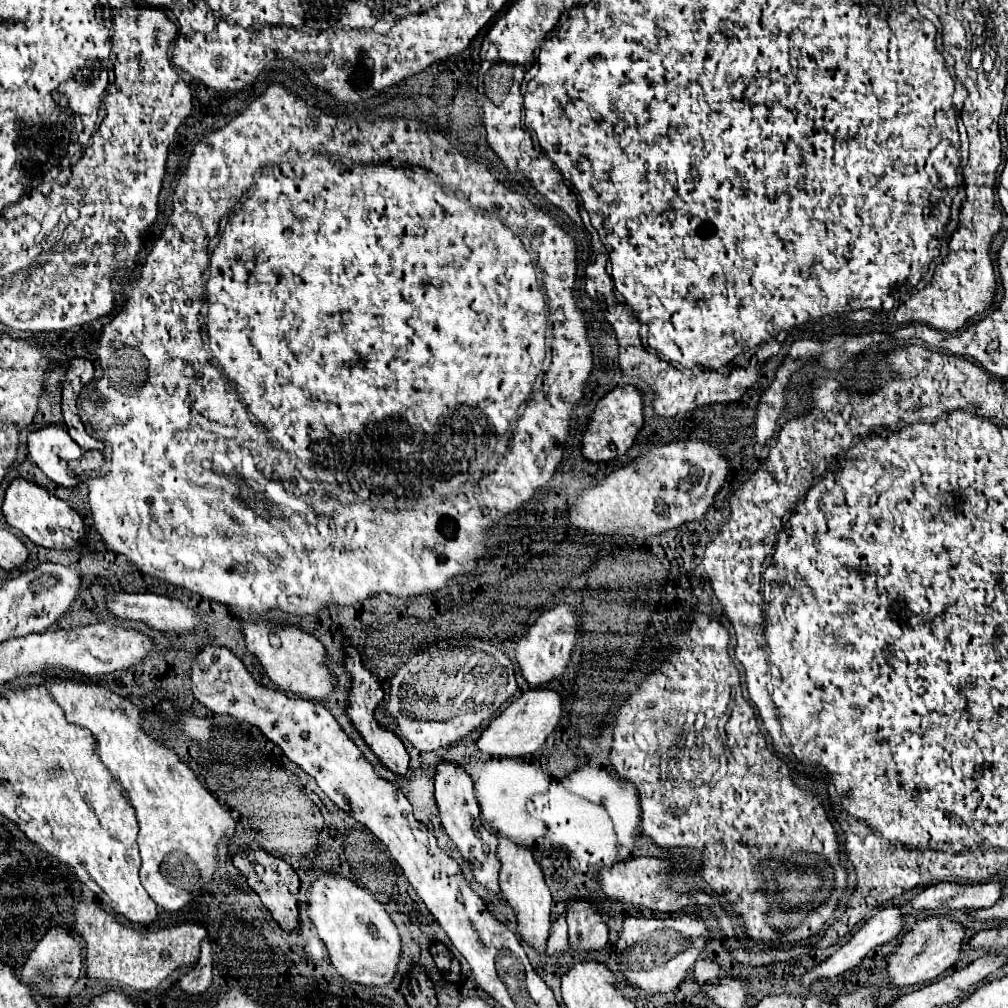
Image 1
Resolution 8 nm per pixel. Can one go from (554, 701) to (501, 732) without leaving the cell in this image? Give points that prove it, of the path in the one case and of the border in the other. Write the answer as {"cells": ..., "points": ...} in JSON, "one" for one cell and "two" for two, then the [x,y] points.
{"cells":"one","points":[[528,719]]}

